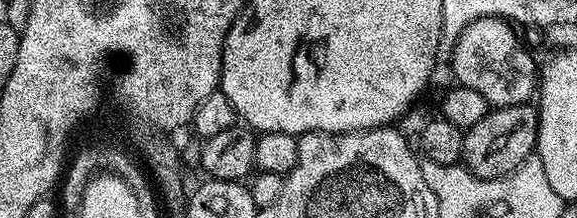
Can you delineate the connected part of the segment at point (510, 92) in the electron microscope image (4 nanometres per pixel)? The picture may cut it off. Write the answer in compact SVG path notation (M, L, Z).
M500 16L477 18L461 30L455 39L451 52L451 72L456 76L458 83L469 90L477 90L481 98L491 108L504 108L528 103L537 92L537 60L533 57L532 49L523 43L522 35L517 31L516 25L509 20L502 20Z

